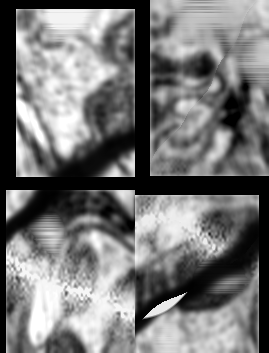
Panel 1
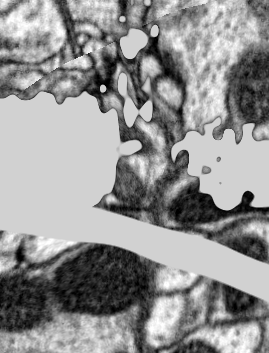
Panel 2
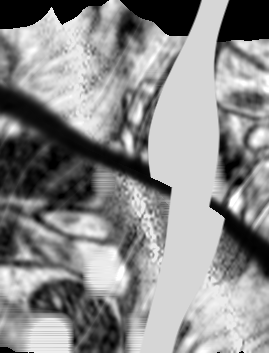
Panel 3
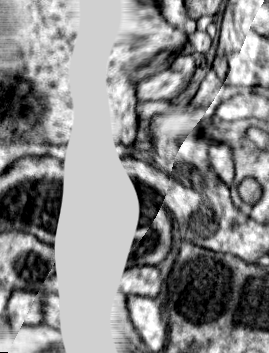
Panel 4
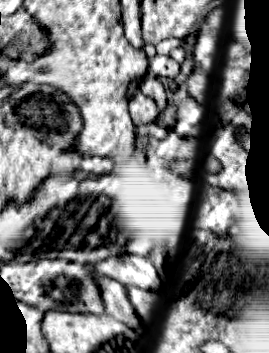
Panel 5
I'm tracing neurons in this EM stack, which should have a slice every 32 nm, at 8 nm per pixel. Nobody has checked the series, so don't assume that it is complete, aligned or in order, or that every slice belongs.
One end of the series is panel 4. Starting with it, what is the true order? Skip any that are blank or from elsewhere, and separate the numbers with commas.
4, 5, 2, 3, 1

